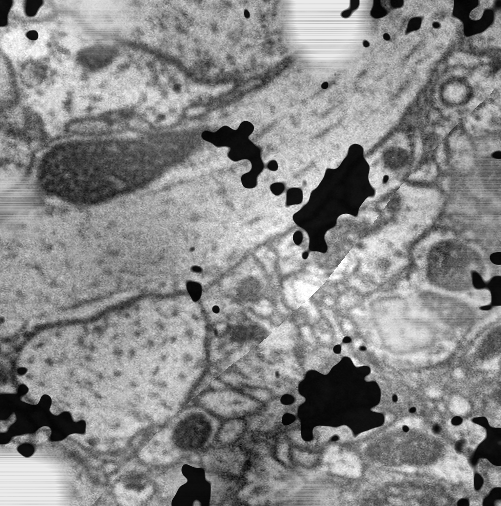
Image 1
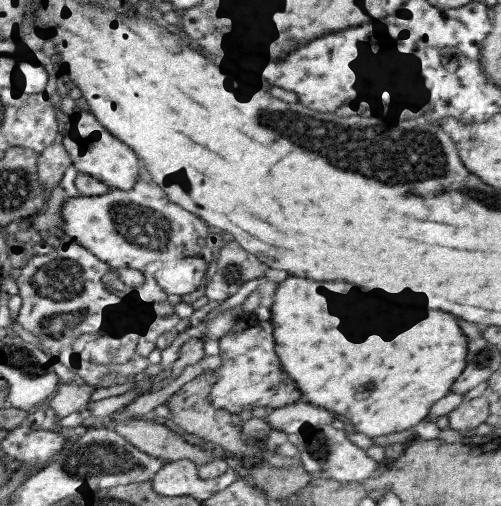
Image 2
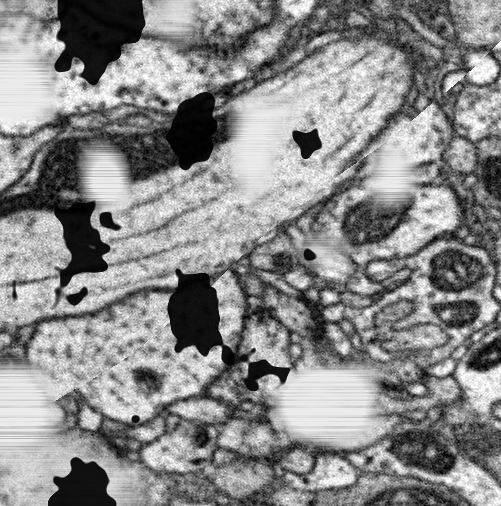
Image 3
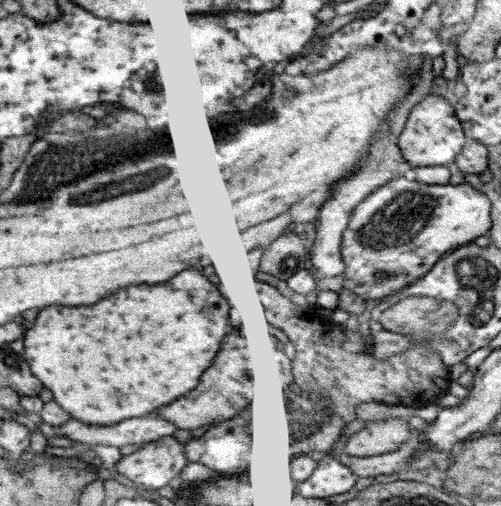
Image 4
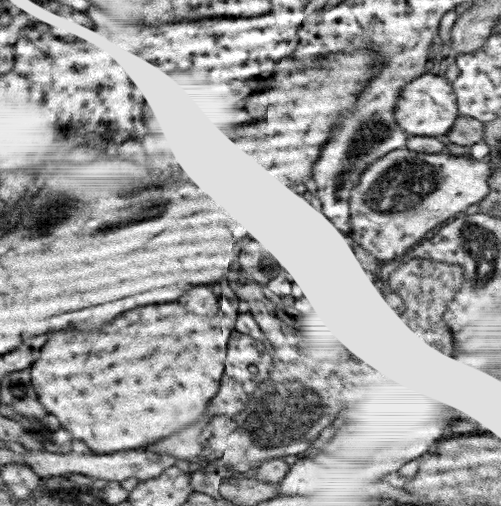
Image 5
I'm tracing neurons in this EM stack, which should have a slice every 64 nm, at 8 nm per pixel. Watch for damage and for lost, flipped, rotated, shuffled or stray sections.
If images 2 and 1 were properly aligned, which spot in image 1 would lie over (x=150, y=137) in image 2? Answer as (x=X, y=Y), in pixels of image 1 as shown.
(x=336, y=152)

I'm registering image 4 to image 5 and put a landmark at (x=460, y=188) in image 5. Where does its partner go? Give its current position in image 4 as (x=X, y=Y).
(x=466, y=220)

